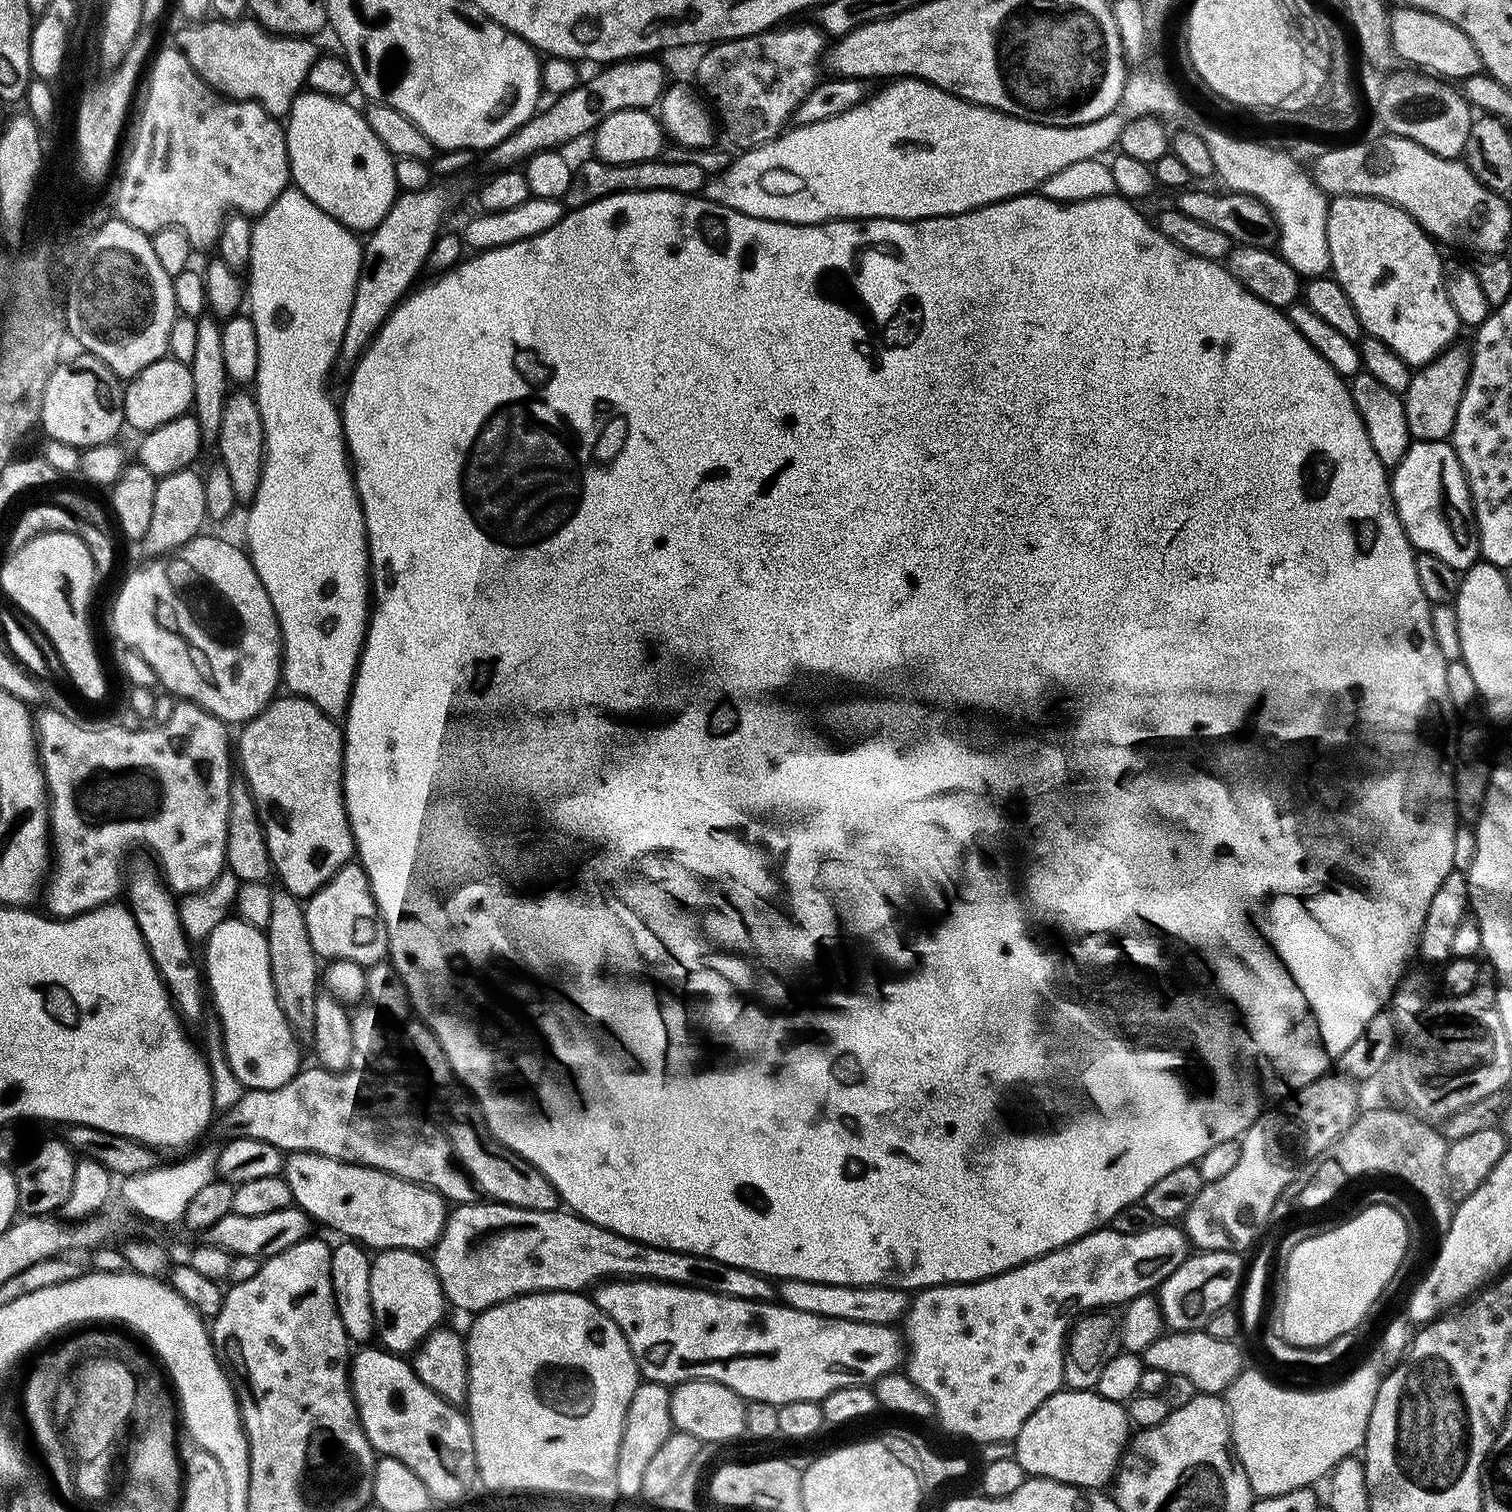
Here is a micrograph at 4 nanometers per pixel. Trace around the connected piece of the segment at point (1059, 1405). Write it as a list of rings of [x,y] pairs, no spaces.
[[[1061,1390],[1042,1402],[1022,1426],[1014,1441],[1018,1463],[1023,1466],[1029,1477],[1041,1480],[1057,1480],[1063,1484],[1072,1484],[1075,1488],[1100,1490],[1104,1483],[1115,1477],[1120,1458],[1126,1451],[1130,1440],[1130,1421],[1125,1405],[1115,1400],[1102,1398],[1095,1390]]]

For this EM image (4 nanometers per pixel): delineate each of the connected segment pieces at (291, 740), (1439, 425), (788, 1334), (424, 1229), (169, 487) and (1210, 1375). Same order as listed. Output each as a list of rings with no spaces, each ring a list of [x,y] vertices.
[[[280,694],[239,732],[240,737],[234,740],[234,760],[256,803],[275,879],[280,879],[279,887],[290,895],[310,897],[327,880],[334,878],[334,874],[353,859],[356,851],[352,827],[344,809],[344,733],[341,725],[301,696]]]
[[[1453,346],[1411,373],[1409,388],[1404,392],[1403,398],[1406,422],[1410,426],[1413,441],[1448,440],[1451,437],[1457,418],[1457,403],[1462,402],[1471,365],[1469,349]]]
[[[610,1280],[595,1285],[594,1299],[596,1305],[615,1322],[618,1330],[626,1338],[630,1346],[636,1365],[640,1367],[640,1375],[644,1380],[653,1380],[659,1384],[675,1386],[684,1384],[687,1380],[709,1380],[718,1382],[730,1390],[734,1390],[745,1402],[758,1401],[770,1403],[775,1406],[802,1402],[803,1400],[823,1401],[834,1390],[854,1388],[857,1386],[875,1385],[879,1376],[887,1372],[897,1371],[906,1356],[906,1344],[901,1333],[895,1327],[887,1324],[867,1324],[866,1322],[844,1321],[842,1318],[822,1317],[814,1314],[807,1307],[787,1308],[781,1302],[765,1302],[763,1300],[743,1300],[742,1298],[726,1298],[722,1294],[707,1292],[701,1288],[687,1288],[681,1284],[663,1284],[657,1280]]]
[[[313,1152],[287,1153],[282,1180],[285,1185],[288,1183],[288,1192],[296,1199],[293,1201],[307,1216],[312,1217],[317,1225],[325,1224],[326,1227],[341,1232],[344,1235],[341,1237],[368,1250],[408,1248],[411,1252],[420,1252],[431,1249],[440,1239],[450,1211],[444,1197],[439,1196],[433,1188],[428,1188],[425,1184],[415,1184],[377,1168],[346,1164],[343,1160],[319,1156]]]
[[[183,468],[169,476],[159,477],[154,490],[154,510],[150,517],[150,530],[146,530],[142,547],[153,557],[163,556],[182,547],[198,535],[206,524],[206,490],[203,475],[192,468]]]
[[[1206,1330],[1195,1332],[1165,1331],[1142,1354],[1145,1369],[1164,1372],[1165,1377],[1181,1376],[1194,1382],[1197,1393],[1216,1396],[1227,1393],[1228,1387],[1245,1367],[1244,1356],[1236,1340],[1214,1338]]]

